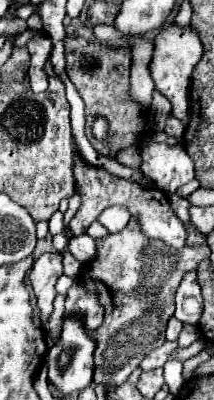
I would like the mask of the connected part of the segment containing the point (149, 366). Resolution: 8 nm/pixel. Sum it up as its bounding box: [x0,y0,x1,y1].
[141,342,178,371]

